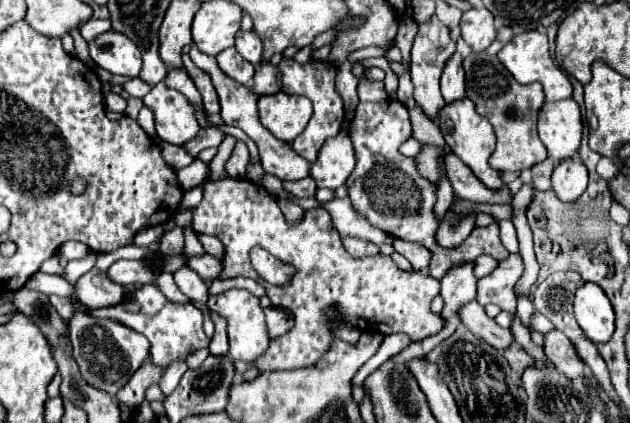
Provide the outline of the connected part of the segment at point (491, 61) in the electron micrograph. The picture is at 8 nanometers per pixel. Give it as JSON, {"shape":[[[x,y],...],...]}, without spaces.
{"shape":[[[473,52],[463,60],[467,74],[467,96],[477,102],[477,112],[485,116],[497,134],[497,148],[489,158],[491,168],[499,172],[521,172],[547,158],[547,150],[537,136],[537,112],[545,102],[541,84],[519,84],[501,66],[497,56]]]}

